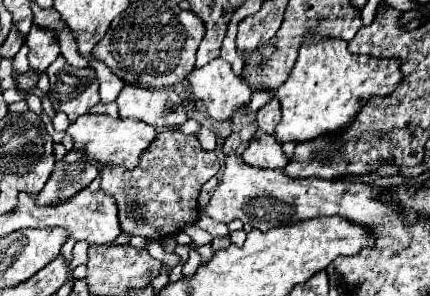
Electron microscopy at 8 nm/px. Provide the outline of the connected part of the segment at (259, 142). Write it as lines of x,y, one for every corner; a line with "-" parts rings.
261,130
253,134
249,148
243,152
243,160
255,168
285,168
289,162
277,138
273,134
267,136

